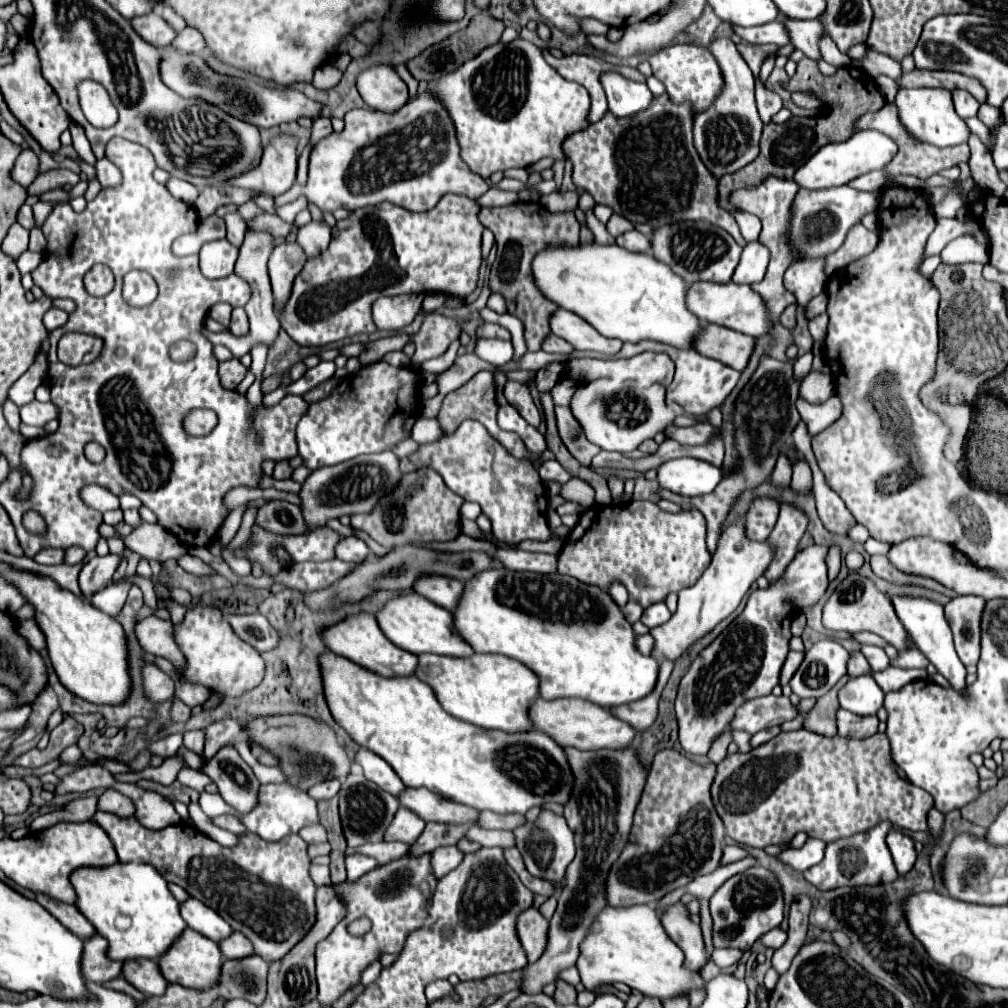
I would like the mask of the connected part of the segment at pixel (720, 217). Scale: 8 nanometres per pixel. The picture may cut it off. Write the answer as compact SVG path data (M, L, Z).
M668 94L654 98L648 112L644 110L630 118L620 120L608 112L600 122L566 138L562 148L574 166L572 180L580 190L592 194L596 204L610 206L632 224L650 224L652 228L660 228L680 220L706 220L724 228L740 246L744 246L748 242L742 238L736 220L716 204L716 178L712 178L712 174L704 168L692 144L692 120L694 116L688 104L674 106L668 100Z

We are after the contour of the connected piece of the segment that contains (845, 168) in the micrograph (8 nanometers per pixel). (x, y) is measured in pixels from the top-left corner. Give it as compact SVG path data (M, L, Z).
M860 130L846 142L826 144L824 148L820 148L820 154L814 154L804 166L796 170L794 180L800 184L800 188L808 188L808 190L842 186L870 170L884 168L894 156L896 156L896 142L891 138L876 130Z

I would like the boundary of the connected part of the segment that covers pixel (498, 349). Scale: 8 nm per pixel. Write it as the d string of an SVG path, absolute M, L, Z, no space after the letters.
M478 340L474 346L474 354L494 366L504 366L513 359L514 348L511 341Z

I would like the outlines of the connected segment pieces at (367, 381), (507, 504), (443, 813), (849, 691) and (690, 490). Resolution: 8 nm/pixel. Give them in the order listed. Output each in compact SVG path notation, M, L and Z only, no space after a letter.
M374 362L356 374L348 374L330 398L310 404L296 428L298 454L312 470L352 460L360 454L384 452L392 444L408 438L402 424L416 412L416 372Z
M464 420L456 432L420 444L414 454L400 458L402 472L424 466L438 470L452 492L482 506L482 512L492 522L494 538L518 544L522 540L548 540L552 536L548 522L542 516L546 514L548 494L532 462L518 462L518 458L510 456L480 422Z
M424 788L402 792L400 804L416 812L426 822L440 822L440 824L476 824L478 822L476 810L444 800L442 796L432 794Z
M870 674L852 678L846 686L840 688L838 696L840 696L840 708L860 716L872 716L884 704L884 692Z
M676 458L658 466L658 484L682 496L704 496L722 480L722 470L696 458Z

